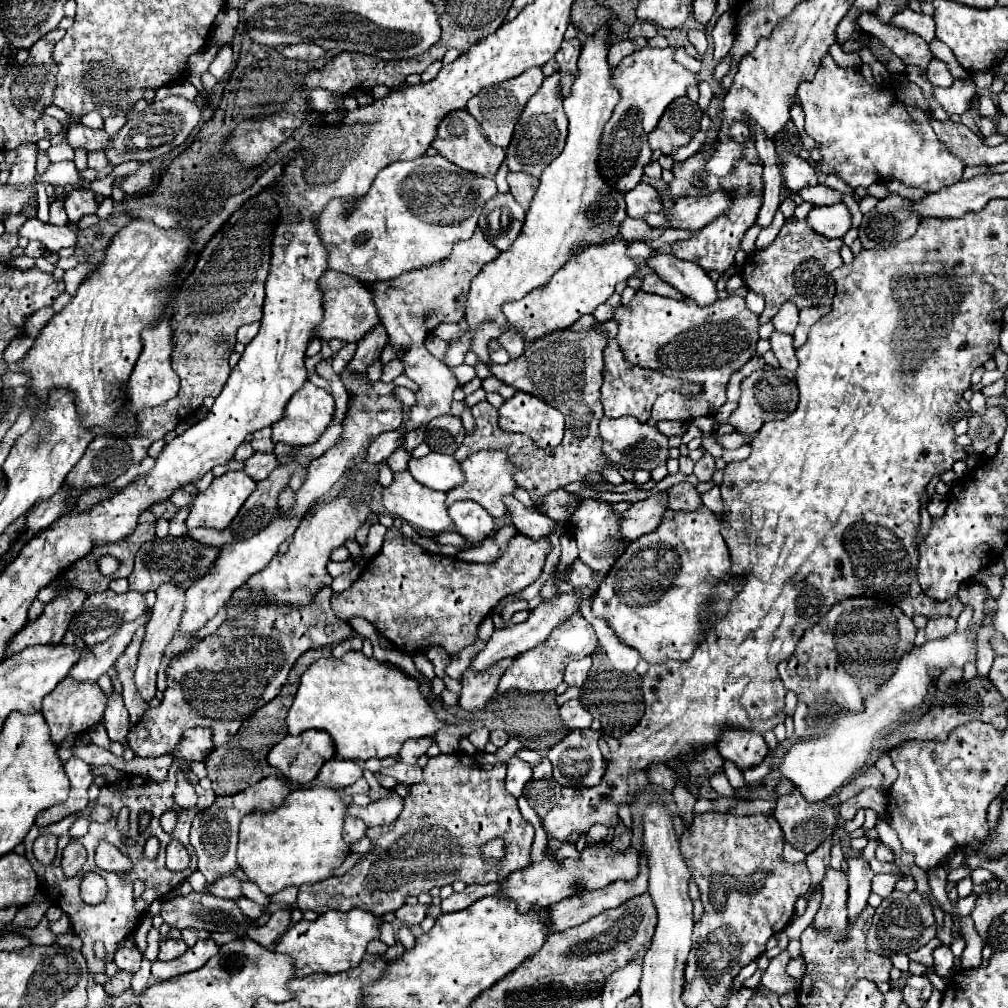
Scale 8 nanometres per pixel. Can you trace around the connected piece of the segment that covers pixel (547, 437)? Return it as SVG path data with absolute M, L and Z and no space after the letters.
M517 391L499 409L499 427L531 437L539 447L555 447L563 439L565 419L559 409L531 393Z

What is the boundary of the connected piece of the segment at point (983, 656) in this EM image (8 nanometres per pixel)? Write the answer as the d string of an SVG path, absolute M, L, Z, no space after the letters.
M985 621L985 625L980 629L977 637L977 673L980 676L988 676L990 668L996 655L989 643L989 637L993 636L993 628L989 621Z

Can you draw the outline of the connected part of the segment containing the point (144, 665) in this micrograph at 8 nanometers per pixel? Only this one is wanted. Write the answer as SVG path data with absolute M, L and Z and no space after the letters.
M161 585L157 589L157 601L151 609L151 615L149 615L149 621L145 625L145 637L143 637L143 645L141 645L141 651L139 651L139 659L137 659L137 669L135 669L135 687L139 691L139 695L143 697L143 701L149 701L155 697L155 679L157 679L157 669L159 669L159 663L163 659L163 653L165 653L165 647L169 645L173 633L177 631L177 625L179 625L179 613L183 611L183 603L185 601L185 589L183 587L177 587L177 585Z

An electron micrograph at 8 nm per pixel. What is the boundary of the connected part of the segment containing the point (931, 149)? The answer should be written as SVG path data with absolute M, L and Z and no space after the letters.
M825 55L813 81L803 81L797 95L805 111L805 131L819 145L819 171L825 175L835 171L851 189L897 179L933 193L941 189L941 181L953 185L961 179L963 163L941 149L943 143L931 127L929 101L915 83L907 83L907 99L899 101L891 89L869 85L857 67L843 69L831 55Z

